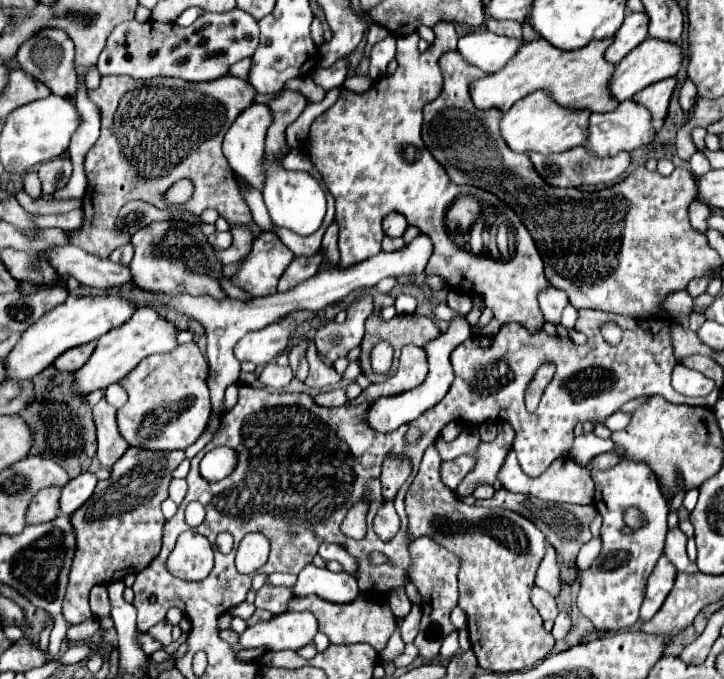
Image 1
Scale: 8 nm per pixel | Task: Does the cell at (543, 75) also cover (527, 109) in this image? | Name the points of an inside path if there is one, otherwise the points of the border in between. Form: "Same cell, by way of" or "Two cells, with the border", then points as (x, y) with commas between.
Two cells, with the border (508, 111), (517, 101), (523, 100), (523, 97), (531, 96), (533, 93), (540, 91), (547, 92), (548, 96), (551, 96), (551, 99), (553, 101)

